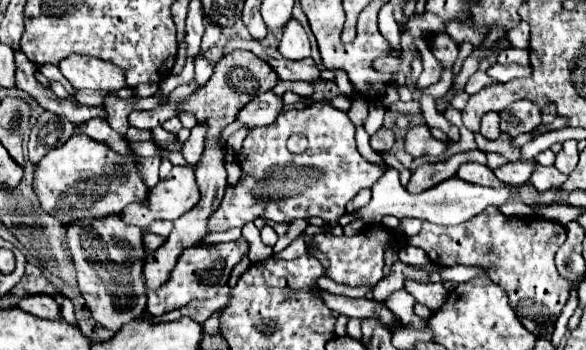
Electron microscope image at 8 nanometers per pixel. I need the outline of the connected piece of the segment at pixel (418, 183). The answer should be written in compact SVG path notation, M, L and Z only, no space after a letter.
M475 150L461 153L461 155L453 155L451 159L443 161L443 163L427 163L427 165L421 165L411 175L411 181L407 185L407 191L409 193L421 193L421 191L425 191L429 187L435 187L437 183L453 177L457 173L459 165L470 161L486 165L487 157L482 151Z

